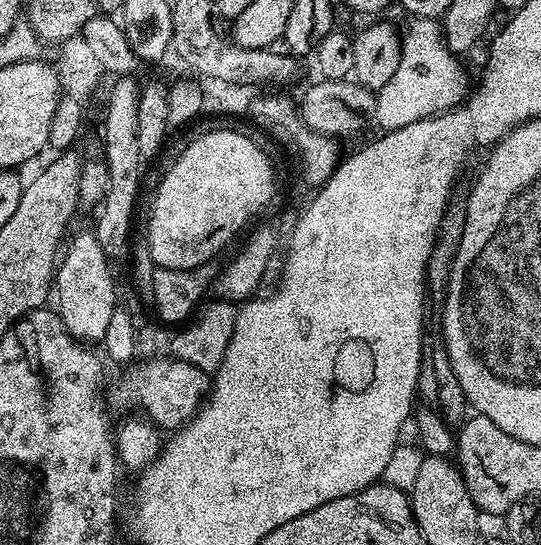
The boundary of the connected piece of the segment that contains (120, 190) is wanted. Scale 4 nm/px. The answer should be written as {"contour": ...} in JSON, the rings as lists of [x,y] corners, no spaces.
{"contour":[[[133,74],[117,76],[113,79],[114,84],[108,94],[104,114],[104,153],[102,156],[109,172],[109,186],[100,202],[100,214],[92,231],[107,260],[111,262],[122,259],[125,261],[129,257],[132,243],[130,230],[140,188],[140,170],[144,167],[136,138],[138,102],[141,92],[141,85],[137,80],[138,78]]]}

